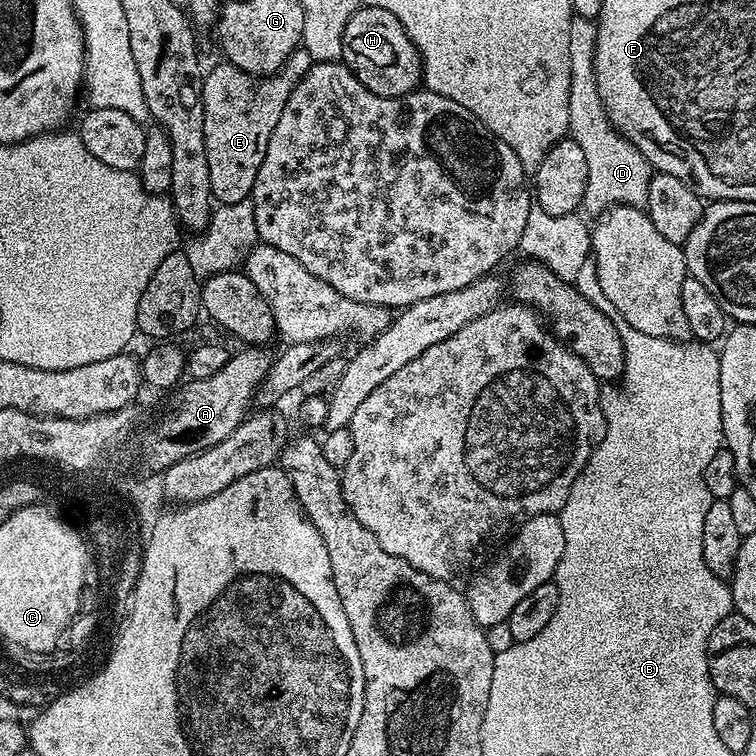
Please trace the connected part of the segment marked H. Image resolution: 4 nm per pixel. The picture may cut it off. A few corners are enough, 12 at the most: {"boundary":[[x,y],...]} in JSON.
{"boundary":[[359,7],[343,63],[374,94],[421,87],[402,22]]}

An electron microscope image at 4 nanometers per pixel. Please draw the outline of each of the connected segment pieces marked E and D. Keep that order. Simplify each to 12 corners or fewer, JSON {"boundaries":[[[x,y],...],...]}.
{"boundaries":[[[233,64],[200,85],[212,198],[251,197],[270,134],[312,68],[274,76]],[[570,22],[568,136],[586,157],[583,207],[648,203],[649,162],[612,125],[596,24]]]}

